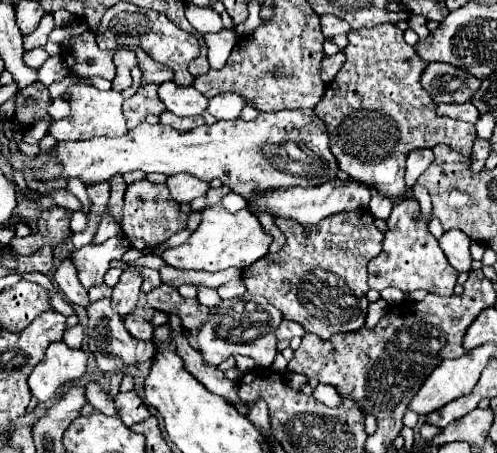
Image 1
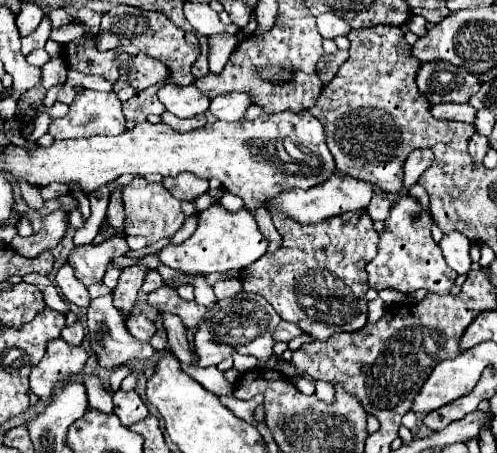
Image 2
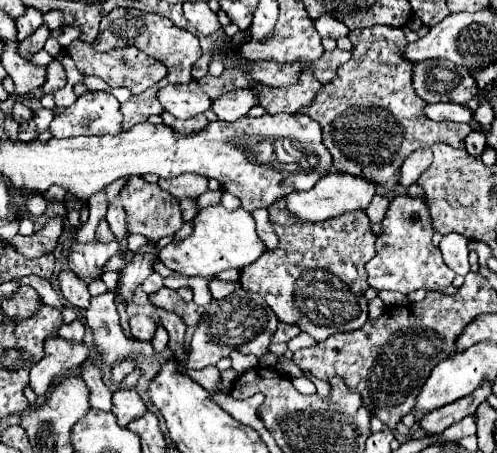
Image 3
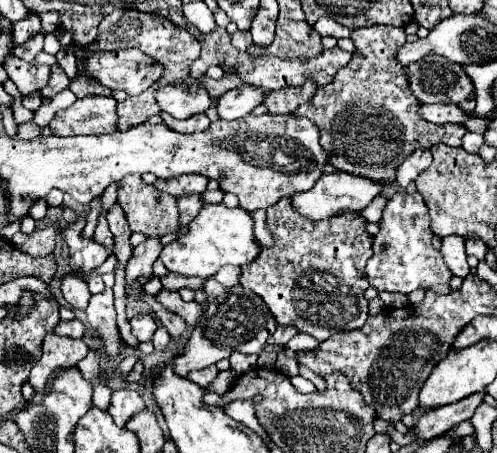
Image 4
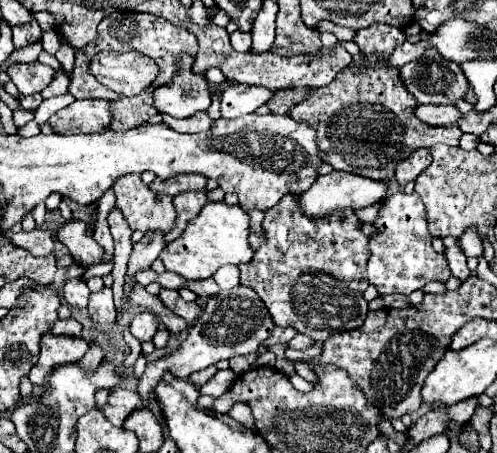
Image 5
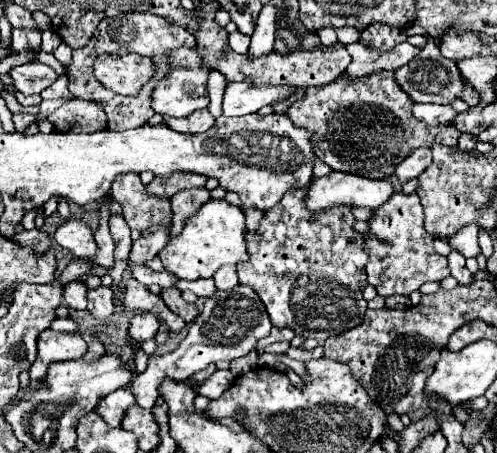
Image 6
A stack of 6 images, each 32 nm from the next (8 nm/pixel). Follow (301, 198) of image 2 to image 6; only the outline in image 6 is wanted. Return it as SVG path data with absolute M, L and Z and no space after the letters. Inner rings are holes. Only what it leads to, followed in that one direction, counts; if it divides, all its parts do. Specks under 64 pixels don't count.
M330 172L312 182L308 208L312 208L312 212L318 212L336 204L344 204L374 210L386 204L392 194L394 186L390 180L372 180L344 172Z

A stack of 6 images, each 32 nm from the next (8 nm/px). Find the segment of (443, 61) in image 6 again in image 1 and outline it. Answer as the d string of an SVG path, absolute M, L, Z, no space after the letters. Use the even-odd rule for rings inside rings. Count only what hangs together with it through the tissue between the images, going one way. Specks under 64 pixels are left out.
M430 62L426 64L420 86L430 94L434 104L440 102L468 102L476 90L480 88L480 80L462 68L454 68L452 64L444 62Z

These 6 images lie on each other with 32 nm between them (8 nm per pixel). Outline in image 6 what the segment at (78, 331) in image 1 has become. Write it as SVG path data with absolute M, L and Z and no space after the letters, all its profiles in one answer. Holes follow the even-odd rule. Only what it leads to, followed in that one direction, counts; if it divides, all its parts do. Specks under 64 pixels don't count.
M56 318L52 324L50 324L50 328L52 330L56 330L56 332L76 332L76 322L74 320L70 320L70 318Z

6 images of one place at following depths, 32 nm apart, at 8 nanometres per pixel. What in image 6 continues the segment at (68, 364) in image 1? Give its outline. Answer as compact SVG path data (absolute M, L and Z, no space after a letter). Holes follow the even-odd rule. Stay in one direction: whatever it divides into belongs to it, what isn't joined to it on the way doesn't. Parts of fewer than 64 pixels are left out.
M46 328L44 332L38 334L36 342L38 342L38 354L30 368L32 382L40 382L46 376L50 362L76 360L86 354L86 342L78 334L54 332L52 328Z

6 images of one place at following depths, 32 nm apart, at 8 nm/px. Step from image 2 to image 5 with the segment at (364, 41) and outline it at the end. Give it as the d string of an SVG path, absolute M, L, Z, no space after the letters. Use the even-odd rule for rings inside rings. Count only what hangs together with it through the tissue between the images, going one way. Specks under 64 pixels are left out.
M372 24L364 30L358 30L356 34L356 44L364 48L364 52L368 52L368 56L372 58L388 56L388 52L392 52L392 48L396 48L396 44L402 44L404 40L404 30L384 24ZM376 66L364 72L346 68L332 84L310 88L308 98L296 104L288 114L296 122L302 120L316 130L320 158L334 170L360 174L372 180L390 180L394 178L396 162L400 162L398 158L408 158L416 148L426 146L426 142L458 146L462 136L456 124L434 128L416 120L414 106L416 100L412 100L412 94L400 84L398 70Z

